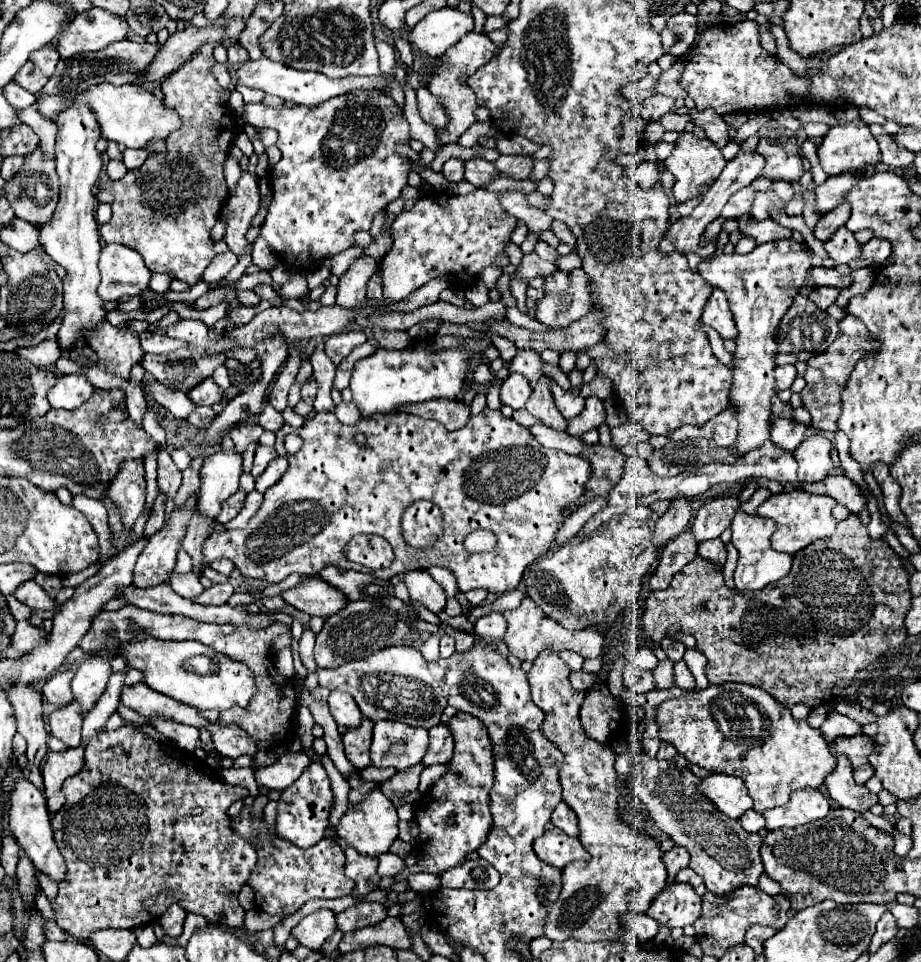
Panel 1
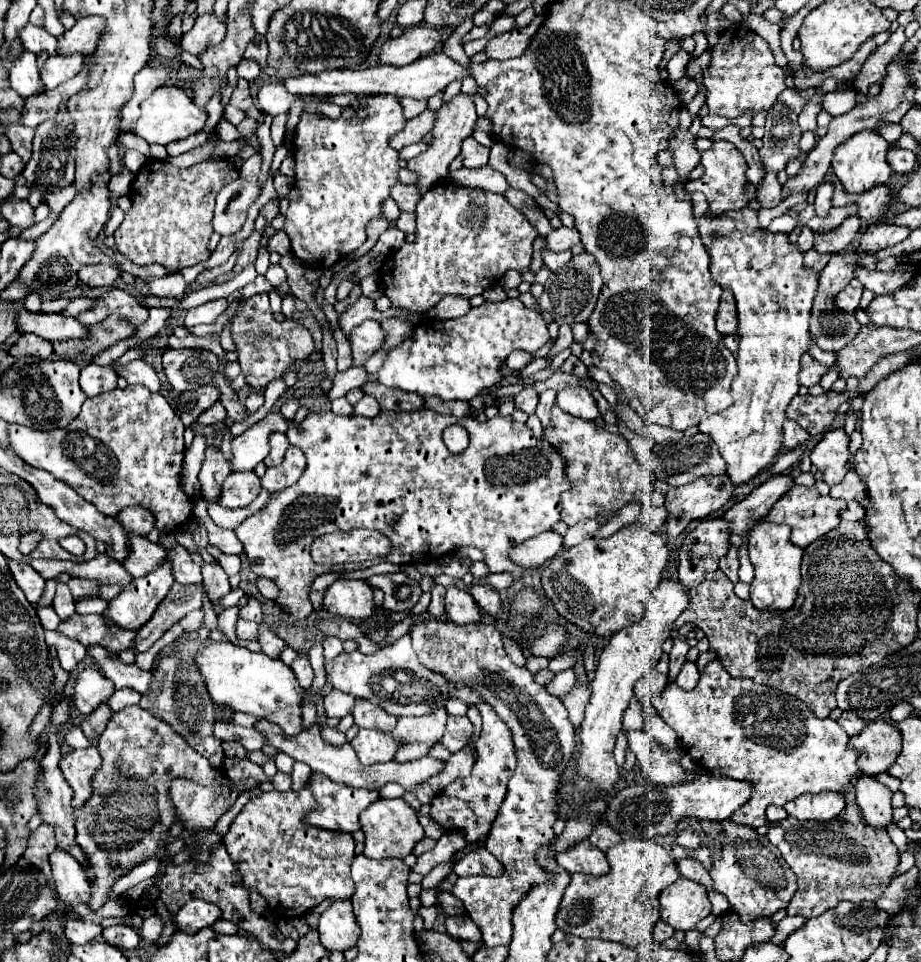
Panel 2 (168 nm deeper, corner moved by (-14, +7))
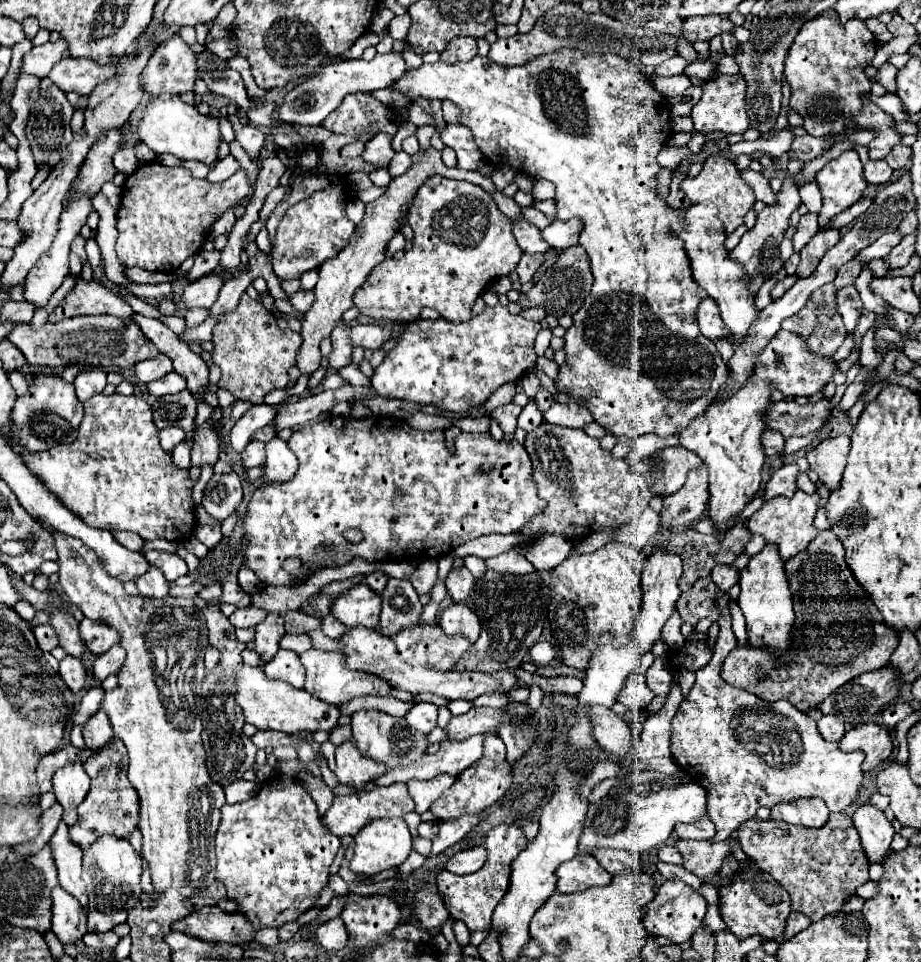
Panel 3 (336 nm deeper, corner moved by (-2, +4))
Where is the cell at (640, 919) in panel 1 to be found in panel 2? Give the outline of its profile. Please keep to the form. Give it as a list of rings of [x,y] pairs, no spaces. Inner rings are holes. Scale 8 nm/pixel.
[[[658,921],[656,927],[654,927],[654,941],[656,943],[662,943],[666,939],[670,939],[674,935],[674,929],[670,925],[666,925],[664,921]]]

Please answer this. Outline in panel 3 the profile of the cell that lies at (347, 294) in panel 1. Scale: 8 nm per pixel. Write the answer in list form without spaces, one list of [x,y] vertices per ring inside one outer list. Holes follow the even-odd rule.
[[[342,320],[334,326],[330,340],[332,340],[332,354],[330,354],[330,366],[332,368],[342,368],[346,364],[350,364],[350,354],[352,354],[352,346],[350,346],[350,330],[348,324],[344,324]]]

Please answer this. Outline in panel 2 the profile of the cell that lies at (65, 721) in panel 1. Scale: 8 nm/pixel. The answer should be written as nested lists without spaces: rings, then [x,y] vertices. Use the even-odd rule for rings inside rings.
[[[104,703],[104,705],[100,705],[96,711],[92,711],[90,715],[82,717],[80,727],[82,727],[82,731],[84,731],[84,735],[86,735],[88,739],[96,741],[96,739],[102,735],[102,731],[106,729],[110,717],[112,717],[112,709],[108,707],[108,703]]]

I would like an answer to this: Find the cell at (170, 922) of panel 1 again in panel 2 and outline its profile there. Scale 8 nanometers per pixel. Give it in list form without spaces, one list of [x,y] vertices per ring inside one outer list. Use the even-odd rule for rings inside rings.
[[[188,901],[174,917],[178,929],[188,935],[194,935],[204,927],[212,927],[218,919],[222,919],[222,911],[218,905],[208,901]]]

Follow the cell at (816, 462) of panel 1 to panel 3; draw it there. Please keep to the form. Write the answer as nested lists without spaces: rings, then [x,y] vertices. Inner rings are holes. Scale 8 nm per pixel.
[[[840,434],[836,438],[822,440],[816,448],[806,452],[806,460],[810,468],[818,474],[818,478],[824,482],[828,490],[838,490],[846,466],[848,442],[850,442],[848,434]]]

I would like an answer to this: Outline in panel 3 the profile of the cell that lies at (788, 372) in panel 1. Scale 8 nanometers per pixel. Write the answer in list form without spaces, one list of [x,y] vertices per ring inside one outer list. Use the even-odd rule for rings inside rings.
[[[781,329],[762,350],[757,359],[750,376],[756,374],[758,382],[770,382],[784,396],[812,396],[812,394],[820,392],[824,388],[824,384],[828,384],[836,372],[834,360],[814,356],[812,352],[806,350],[804,342],[796,334]]]

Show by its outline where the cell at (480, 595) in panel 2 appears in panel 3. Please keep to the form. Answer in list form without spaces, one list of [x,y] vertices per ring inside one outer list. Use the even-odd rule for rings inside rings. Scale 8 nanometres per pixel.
[[[462,566],[458,572],[450,572],[448,578],[446,578],[446,588],[448,588],[448,594],[452,596],[454,602],[464,602],[470,594],[472,594],[472,588],[474,588],[474,578],[472,574]]]

